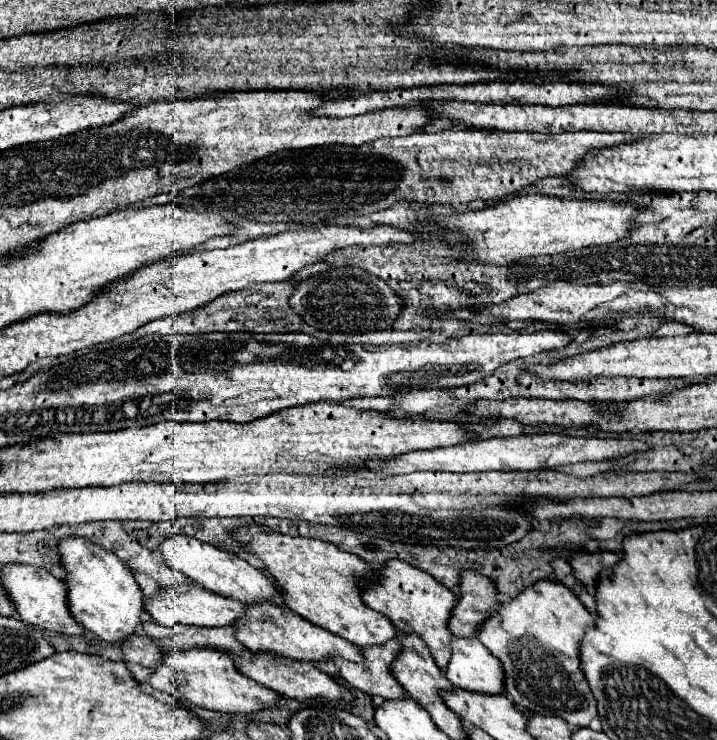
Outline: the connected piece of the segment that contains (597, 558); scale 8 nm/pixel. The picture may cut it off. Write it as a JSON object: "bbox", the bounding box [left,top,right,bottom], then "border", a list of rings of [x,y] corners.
{"bbox":[569,550,619,590],"border":[[[597,550],[597,552],[579,552],[569,558],[569,564],[573,566],[573,574],[579,582],[587,586],[587,590],[595,590],[595,582],[599,572],[611,568],[619,560],[617,554],[609,550]]]}

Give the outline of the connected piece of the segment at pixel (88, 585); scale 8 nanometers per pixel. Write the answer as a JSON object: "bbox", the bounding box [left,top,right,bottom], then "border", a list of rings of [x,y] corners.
{"bbox":[57,536,143,644],"border":[[[77,536],[59,540],[57,554],[65,572],[63,582],[67,586],[69,612],[77,624],[85,626],[85,630],[93,632],[97,638],[113,644],[137,632],[141,626],[139,614],[143,612],[143,594],[131,570],[117,556],[99,548],[95,542],[89,542],[89,538]]]}

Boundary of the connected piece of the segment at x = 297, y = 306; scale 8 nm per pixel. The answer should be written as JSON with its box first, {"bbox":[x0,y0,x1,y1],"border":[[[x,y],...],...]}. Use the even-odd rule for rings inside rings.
{"bbox":[289,268,405,334],"border":[[[327,268],[313,272],[299,286],[293,288],[289,306],[309,326],[321,332],[341,334],[365,334],[375,330],[387,330],[399,318],[405,302],[393,292],[393,288],[361,268]]]}

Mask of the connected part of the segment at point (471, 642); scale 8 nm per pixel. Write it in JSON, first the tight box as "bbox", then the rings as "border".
{"bbox":[445,638,503,694],"border":[[[453,638],[451,660],[445,668],[445,678],[463,690],[501,694],[503,668],[501,662],[475,638]]]}

